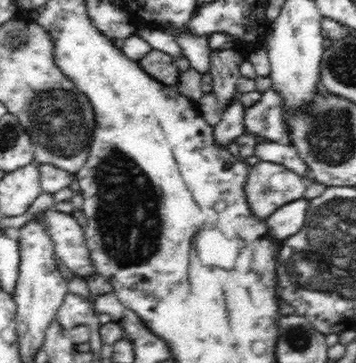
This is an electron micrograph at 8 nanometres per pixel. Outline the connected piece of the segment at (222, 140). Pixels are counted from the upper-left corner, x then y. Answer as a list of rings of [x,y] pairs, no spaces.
[[[237,98],[224,108],[220,123],[213,127],[213,134],[216,143],[228,147],[232,141],[246,133],[244,125],[244,112],[246,107]]]

